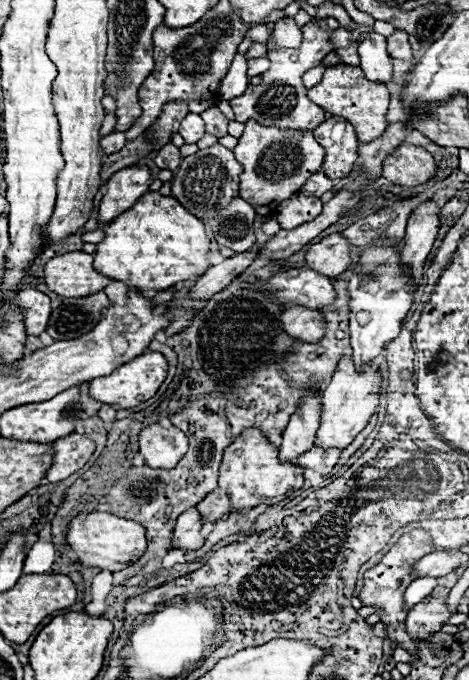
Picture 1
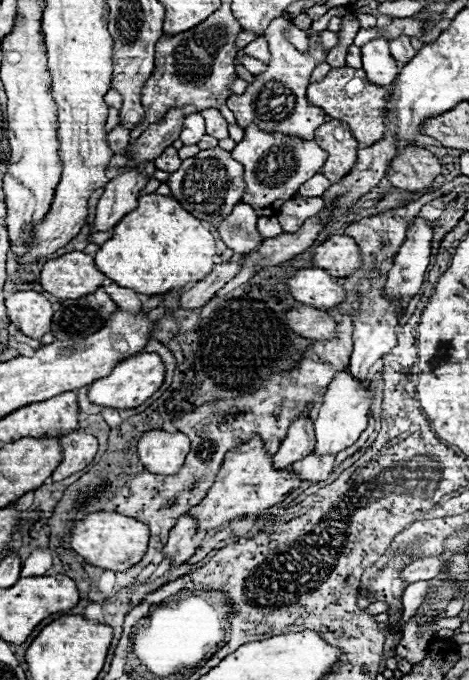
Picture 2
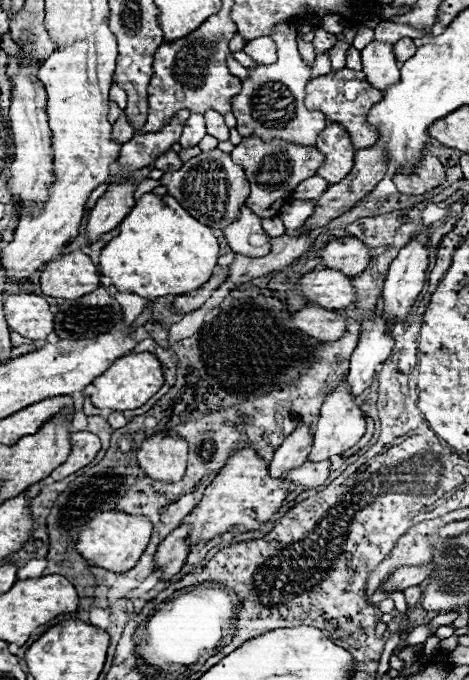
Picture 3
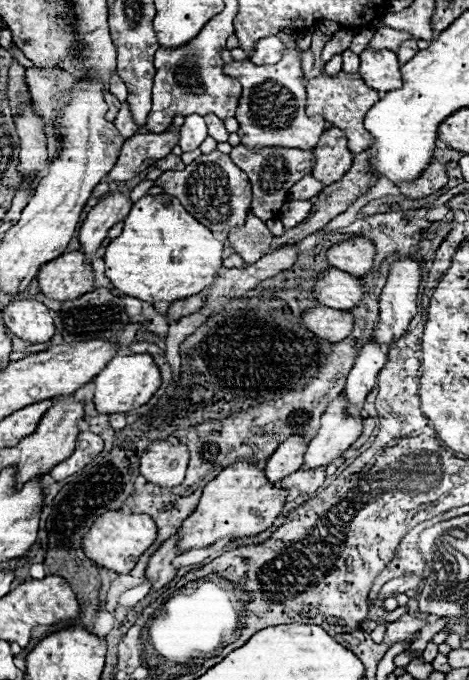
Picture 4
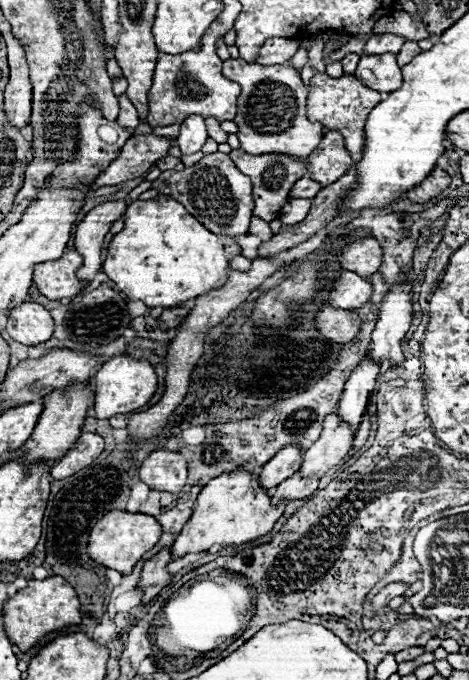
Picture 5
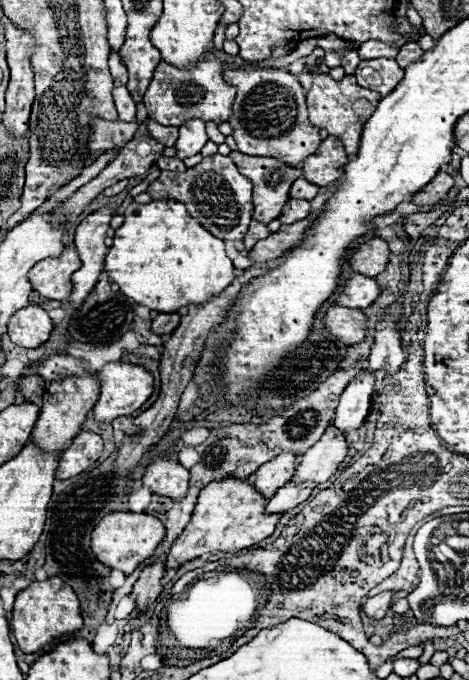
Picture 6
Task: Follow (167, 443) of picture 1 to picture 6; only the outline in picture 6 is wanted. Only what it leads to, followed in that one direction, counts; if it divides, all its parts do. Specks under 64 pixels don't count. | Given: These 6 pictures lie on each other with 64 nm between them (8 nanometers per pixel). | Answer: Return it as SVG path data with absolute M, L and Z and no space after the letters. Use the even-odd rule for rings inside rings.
M156 458L148 464L146 474L142 476L142 484L148 486L150 492L172 500L182 500L186 496L188 480L190 472L170 458Z

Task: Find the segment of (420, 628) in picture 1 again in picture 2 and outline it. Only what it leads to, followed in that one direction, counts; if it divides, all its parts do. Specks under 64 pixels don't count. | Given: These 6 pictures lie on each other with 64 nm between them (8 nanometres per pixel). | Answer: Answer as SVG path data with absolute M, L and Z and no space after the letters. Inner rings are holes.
M418 614L414 618L410 618L402 630L402 640L398 642L396 646L396 658L402 660L402 658L408 658L408 662L412 664L418 664L420 660L424 660L424 654L426 654L426 644L428 640L434 636L434 632L428 632L426 636L422 638L416 638L416 632L418 632L418 626L430 622L430 620L436 620L436 618L430 618L430 616L424 616L424 614Z

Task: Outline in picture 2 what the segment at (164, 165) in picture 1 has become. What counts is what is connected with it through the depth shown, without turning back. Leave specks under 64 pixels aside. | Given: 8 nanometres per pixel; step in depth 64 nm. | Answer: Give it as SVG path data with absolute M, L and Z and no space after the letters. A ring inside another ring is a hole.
M170 146L170 148L166 148L166 150L154 160L154 164L156 164L158 170L164 170L164 172L176 172L176 168L180 168L182 160L178 158L178 152Z

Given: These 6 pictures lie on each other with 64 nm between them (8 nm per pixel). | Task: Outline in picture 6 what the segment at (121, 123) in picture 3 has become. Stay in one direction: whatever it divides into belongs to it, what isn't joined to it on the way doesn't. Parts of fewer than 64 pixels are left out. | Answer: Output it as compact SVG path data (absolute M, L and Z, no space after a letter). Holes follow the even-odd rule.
M126 86L114 88L114 102L116 102L118 116L122 122L134 122L136 120L136 102L130 98Z

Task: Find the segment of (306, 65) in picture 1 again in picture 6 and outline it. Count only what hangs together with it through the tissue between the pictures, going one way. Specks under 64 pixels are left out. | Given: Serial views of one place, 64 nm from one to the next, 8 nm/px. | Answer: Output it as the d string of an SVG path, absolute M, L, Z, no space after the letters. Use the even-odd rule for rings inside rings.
M238 68L226 70L224 80L236 88L232 116L228 124L234 128L232 136L238 150L250 156L272 156L298 166L320 146L320 128L308 122L306 98L294 74L282 68Z

